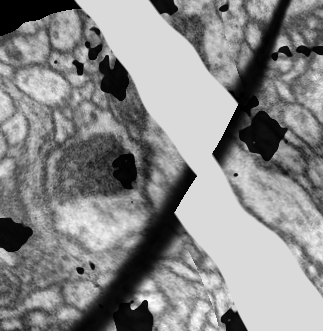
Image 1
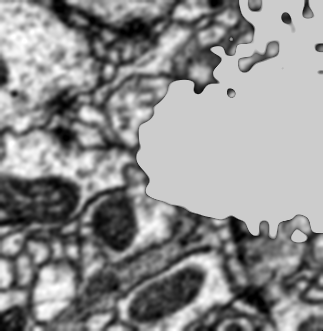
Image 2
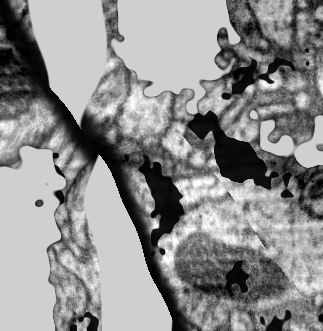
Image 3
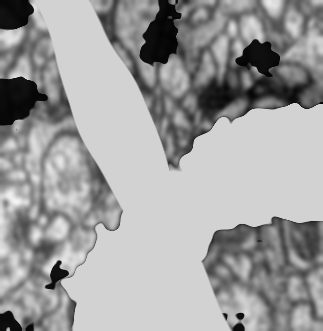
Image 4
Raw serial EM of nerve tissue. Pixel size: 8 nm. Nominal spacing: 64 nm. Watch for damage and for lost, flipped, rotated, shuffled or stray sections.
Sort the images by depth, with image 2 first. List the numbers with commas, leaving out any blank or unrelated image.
2, 4, 1, 3

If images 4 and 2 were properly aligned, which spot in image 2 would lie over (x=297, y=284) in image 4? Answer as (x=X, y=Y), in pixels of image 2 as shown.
(x=98, y=323)

